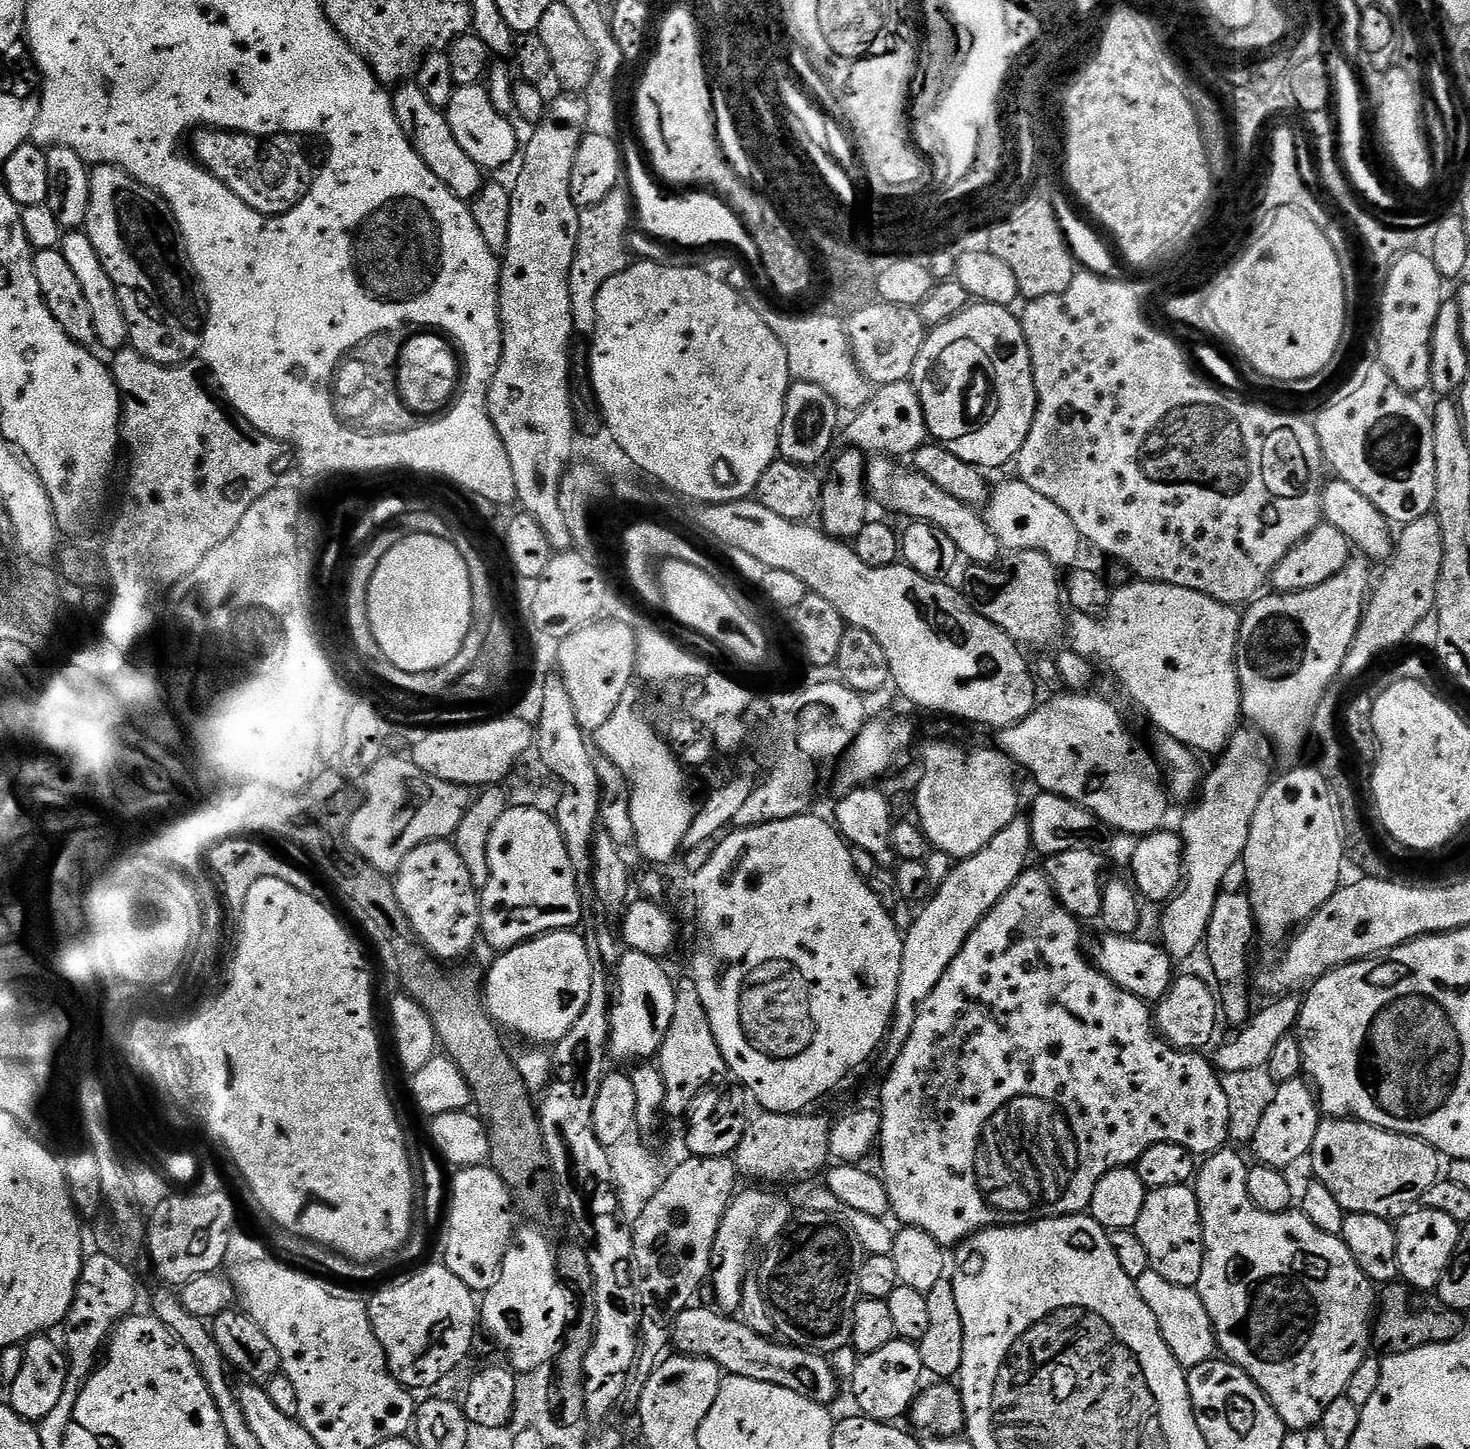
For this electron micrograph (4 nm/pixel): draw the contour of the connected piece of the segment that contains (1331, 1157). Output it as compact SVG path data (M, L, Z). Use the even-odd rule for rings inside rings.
M1324 1122L1313 1127L1306 1157L1307 1164L1307 1175L1318 1178L1318 1182L1322 1182L1326 1190L1330 1190L1330 1198L1334 1198L1336 1205L1343 1211L1374 1214L1385 1222L1401 1216L1406 1209L1417 1203L1430 1186L1430 1182L1438 1176L1437 1157L1422 1141L1355 1122Z

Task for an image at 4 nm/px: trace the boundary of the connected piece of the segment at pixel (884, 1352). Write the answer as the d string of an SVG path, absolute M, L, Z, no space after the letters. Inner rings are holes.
M897 1338L886 1342L882 1350L874 1350L874 1354L859 1357L856 1361L856 1369L850 1378L850 1384L852 1396L860 1407L857 1409L872 1420L896 1422L899 1421L899 1416L907 1417L922 1388L920 1376L924 1375L920 1349L913 1341Z

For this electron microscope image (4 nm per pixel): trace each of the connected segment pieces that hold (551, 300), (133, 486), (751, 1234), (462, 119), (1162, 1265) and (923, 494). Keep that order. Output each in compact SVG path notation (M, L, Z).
M549 111L535 125L536 133L528 140L528 145L523 145L522 159L519 161L520 173L516 176L516 185L511 185L510 191L512 201L510 202L510 234L508 235L508 245L502 254L500 265L500 327L504 330L504 349L500 355L499 364L495 365L493 374L490 376L488 389L488 414L492 417L498 434L506 446L507 457L510 458L511 469L514 473L516 497L521 509L530 513L542 526L548 540L555 551L569 551L572 545L572 538L567 527L566 519L559 506L559 485L561 484L562 473L565 471L566 462L571 456L571 442L577 439L576 420L572 417L572 396L568 393L568 343L574 337L572 326L572 303L570 302L570 270L576 257L576 239L580 233L580 213L581 209L574 204L574 199L570 194L571 170L576 162L576 151L579 148L582 137L582 128L576 125L564 112Z
M131 346L119 349L113 356L116 357L110 360L110 371L116 388L120 391L122 444L125 449L128 447L128 485L124 488L124 501L120 504L120 513L117 514L116 521L113 522L112 529L109 530L108 537L104 540L102 560L106 565L107 575L109 572L121 584L119 586L121 589L136 594L141 591L139 588L160 588L163 584L165 586L176 584L186 574L190 574L190 570L194 570L194 566L198 566L198 562L202 562L202 558L206 558L206 554L210 554L210 550L214 550L214 546L218 546L226 538L230 538L230 534L234 534L238 522L242 522L246 510L250 510L250 506L254 502L258 502L258 498L262 498L272 488L277 487L276 475L284 468L286 445L283 440L270 438L266 434L262 434L262 430L250 426L250 422L246 422L246 418L242 418L242 414L238 414L238 410L234 410L231 404L217 395L211 383L208 385L204 381L205 373L199 367L196 369L195 363L156 364L150 358L138 354Z
M750 1186L745 1192L737 1191L725 1210L717 1236L714 1238L710 1285L716 1295L715 1307L725 1314L737 1311L742 1302L744 1279L750 1274L748 1259L752 1256L752 1240L763 1246L771 1245L788 1227L794 1211L780 1196L763 1192L763 1187Z
M479 83L457 87L448 103L446 115L458 146L462 146L462 150L466 150L466 154L470 154L470 158L474 158L474 162L480 169L504 168L512 159L514 159L513 161L517 159L516 132L512 129L511 122L508 121L509 117L494 108L488 97L487 87L481 86Z
M1166 1186L1162 1190L1145 1192L1142 1210L1138 1210L1138 1218L1131 1231L1134 1238L1138 1238L1142 1250L1146 1250L1147 1271L1158 1274L1158 1278L1162 1282L1170 1282L1170 1286L1192 1288L1195 1285L1198 1270L1202 1266L1202 1234L1200 1233L1200 1215L1196 1197L1187 1187Z
M883 454L869 459L866 464L866 488L871 499L880 504L888 504L892 512L901 512L904 516L912 516L913 521L932 524L938 530L950 534L957 553L976 564L992 564L1002 555L999 542L990 534L983 515L973 505L958 502L958 498L950 498L946 490L938 490L930 478L926 478L911 467L899 468L895 459Z

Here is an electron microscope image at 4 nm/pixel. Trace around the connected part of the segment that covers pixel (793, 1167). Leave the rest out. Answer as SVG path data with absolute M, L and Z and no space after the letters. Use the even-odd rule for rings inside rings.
M762 1112L745 1125L742 1140L735 1148L732 1161L737 1173L744 1179L752 1178L754 1182L792 1182L796 1178L806 1178L814 1175L821 1167L827 1165L830 1155L830 1122L822 1116L812 1116L813 1113L792 1113L782 1115L779 1112Z

